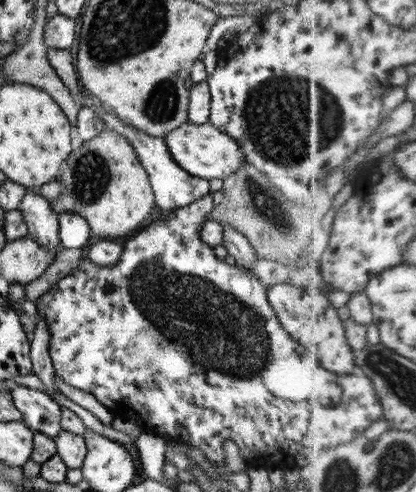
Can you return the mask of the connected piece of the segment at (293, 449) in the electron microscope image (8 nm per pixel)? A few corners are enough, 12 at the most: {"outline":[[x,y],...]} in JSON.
{"outline":[[211,193],[36,299],[55,376],[275,475],[385,406],[201,239]]}

